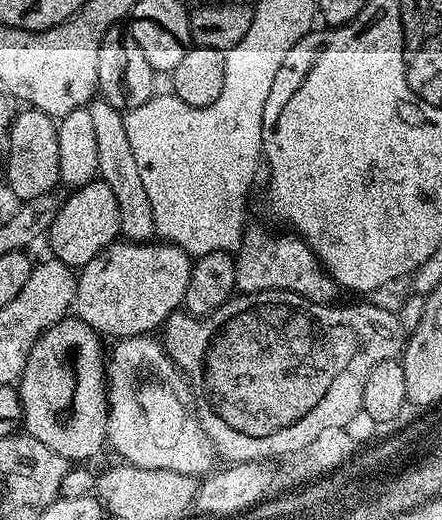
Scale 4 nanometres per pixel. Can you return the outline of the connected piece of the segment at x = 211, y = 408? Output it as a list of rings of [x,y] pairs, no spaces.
[[[262,290],[256,294],[240,293],[232,296],[228,302],[221,304],[212,314],[206,314],[203,318],[196,318],[193,314],[176,312],[171,314],[161,327],[161,341],[167,349],[167,355],[174,360],[176,366],[191,383],[191,392],[195,396],[195,409],[199,416],[199,423],[205,432],[205,436],[215,447],[215,453],[224,463],[237,462],[263,462],[267,458],[282,459],[291,455],[314,439],[325,428],[346,427],[353,416],[363,408],[363,393],[365,392],[365,380],[369,372],[381,360],[399,358],[405,345],[405,332],[399,323],[398,313],[394,309],[386,310],[383,306],[339,306],[340,304],[324,304],[311,302],[299,294],[288,290]]]

